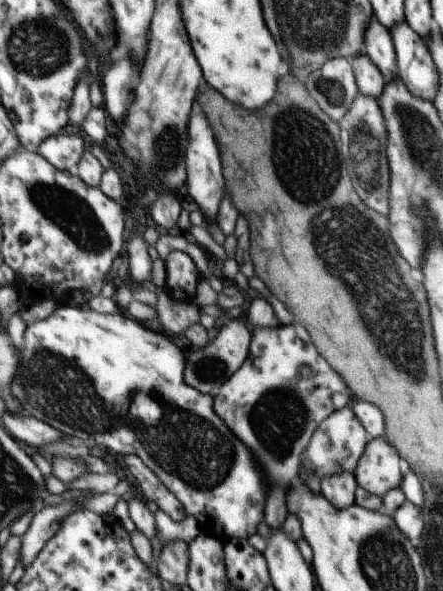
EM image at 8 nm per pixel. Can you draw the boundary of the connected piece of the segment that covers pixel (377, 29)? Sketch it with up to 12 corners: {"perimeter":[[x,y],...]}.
{"perimeter":[[378,20],[365,33],[365,54],[385,81],[396,80],[391,33]]}

